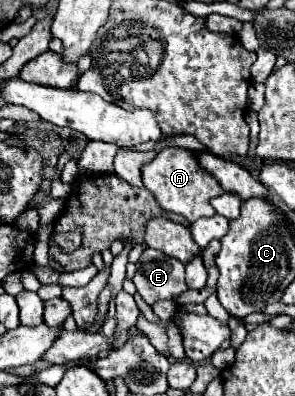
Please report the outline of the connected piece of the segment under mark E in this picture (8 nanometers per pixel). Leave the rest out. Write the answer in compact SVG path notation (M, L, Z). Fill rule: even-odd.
M146 248L136 266L136 290L150 306L158 300L176 300L182 292L188 290L184 282L184 264L172 256L162 254L160 250Z

